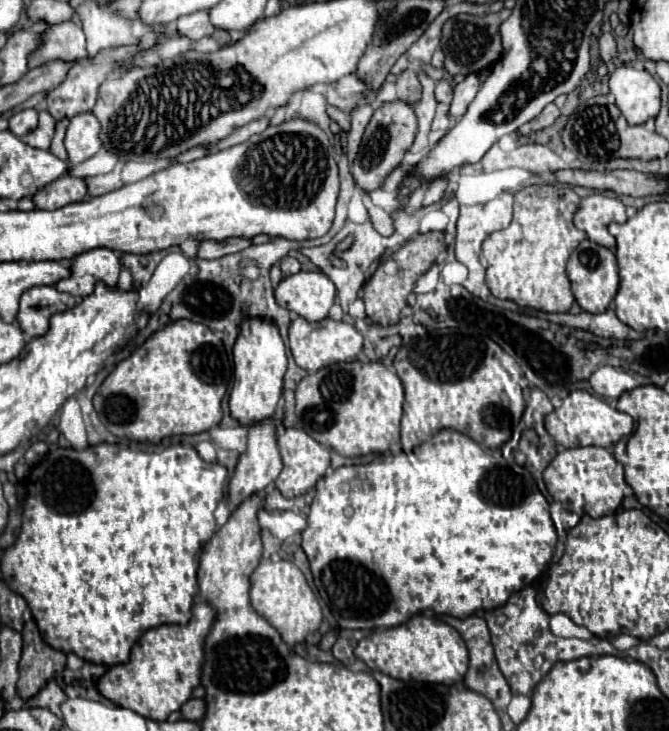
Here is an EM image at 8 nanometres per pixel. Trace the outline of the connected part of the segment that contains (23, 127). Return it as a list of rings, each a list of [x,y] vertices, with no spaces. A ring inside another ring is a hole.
[[[33,108],[21,110],[9,118],[9,130],[19,138],[29,134],[35,128],[37,128],[37,110],[33,110]]]

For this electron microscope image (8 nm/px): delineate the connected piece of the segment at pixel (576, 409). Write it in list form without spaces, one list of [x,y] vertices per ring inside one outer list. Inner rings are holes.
[[[573,390],[563,400],[561,408],[557,408],[549,416],[545,416],[545,428],[551,434],[551,438],[563,448],[577,448],[577,446],[609,448],[611,444],[619,442],[623,436],[633,432],[633,418],[629,414],[623,414],[623,412],[611,408],[607,402],[603,402],[601,398],[597,398],[585,390]]]

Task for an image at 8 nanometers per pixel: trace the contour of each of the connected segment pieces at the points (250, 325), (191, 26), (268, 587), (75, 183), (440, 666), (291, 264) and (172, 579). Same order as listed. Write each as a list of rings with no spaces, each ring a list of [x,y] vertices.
[[[247,318],[241,324],[241,332],[233,346],[235,360],[235,382],[229,394],[229,412],[243,426],[253,426],[275,414],[277,402],[283,390],[283,376],[287,372],[285,346],[279,330],[273,322],[261,318]]]
[[[199,10],[199,12],[193,12],[189,16],[181,16],[181,20],[175,22],[175,28],[183,36],[187,36],[189,40],[193,40],[193,42],[201,40],[205,36],[215,34],[215,26],[211,24],[207,10]]]
[[[287,560],[261,562],[251,574],[249,596],[255,612],[261,614],[273,628],[277,628],[289,646],[303,642],[305,636],[309,632],[315,632],[323,620],[321,606],[313,590],[309,588],[303,572],[295,564],[289,564]]]
[[[67,174],[61,180],[55,180],[53,184],[41,188],[33,200],[41,210],[57,210],[73,202],[83,202],[85,196],[87,196],[85,178],[75,178]]]
[[[421,614],[411,616],[411,628],[407,624],[399,624],[375,632],[369,638],[361,638],[355,648],[355,656],[371,670],[379,670],[399,680],[435,682],[449,686],[463,680],[469,662],[469,656],[465,658],[465,642],[459,632],[445,622],[437,622]]]
[[[283,256],[281,258],[281,270],[283,270],[285,276],[297,274],[297,272],[301,272],[301,262],[297,258],[293,258],[293,256]]]
[[[194,435],[184,436],[181,444],[173,444],[163,447],[163,444],[150,445],[129,442],[129,444],[109,444],[101,443],[89,446],[81,452],[73,448],[55,448],[47,454],[47,458],[37,464],[29,478],[27,478],[27,500],[25,500],[25,512],[23,512],[23,526],[21,534],[17,536],[15,544],[5,550],[1,556],[1,570],[3,570],[3,580],[5,584],[21,594],[29,608],[31,614],[39,626],[39,632],[43,640],[63,652],[75,652],[79,658],[95,664],[105,664],[105,666],[115,666],[123,664],[129,660],[129,650],[141,636],[141,632],[161,626],[161,624],[187,624],[191,618],[191,604],[193,596],[197,594],[197,566],[199,566],[199,552],[207,540],[215,534],[215,518],[213,512],[223,498],[223,486],[227,480],[227,468],[219,464],[209,464],[205,462],[193,446]]]

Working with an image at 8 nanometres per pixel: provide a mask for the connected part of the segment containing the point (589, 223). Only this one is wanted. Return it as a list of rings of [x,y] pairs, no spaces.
[[[591,194],[581,200],[579,210],[573,216],[573,224],[587,232],[589,240],[615,250],[615,238],[607,232],[609,222],[625,222],[625,204],[619,198],[609,198],[603,194]]]

